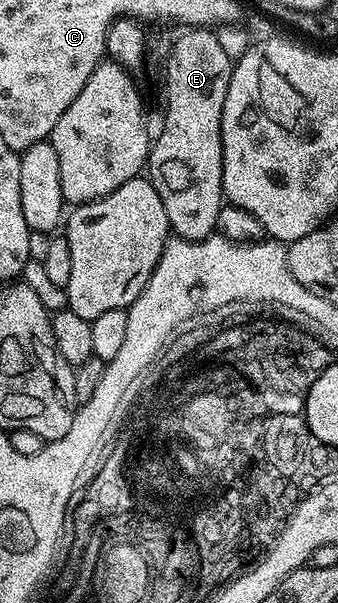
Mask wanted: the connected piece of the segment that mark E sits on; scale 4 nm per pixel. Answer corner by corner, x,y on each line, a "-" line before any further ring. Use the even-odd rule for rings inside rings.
192,27
177,39
172,47
172,54
168,57
168,102
164,105
164,126
160,129
160,134
155,134
148,150
148,164
146,166
147,180
152,182
152,186
158,191
162,203
166,207
166,219
169,230
181,241
202,241
205,237
213,236
218,219
218,211
221,205
225,204
226,198
222,187
222,107
226,103
226,91
230,87
230,75
234,61
222,51
222,43
218,43
215,32
208,27

